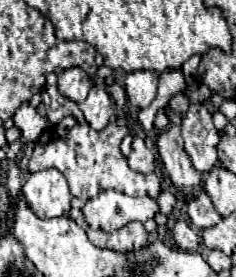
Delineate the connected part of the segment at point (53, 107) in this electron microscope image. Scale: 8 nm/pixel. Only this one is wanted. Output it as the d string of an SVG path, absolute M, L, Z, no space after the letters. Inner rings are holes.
M46 87L42 91L42 103L44 103L44 109L46 109L46 119L56 125L62 117L66 115L72 115L76 119L82 119L82 111L78 109L78 105L74 101L70 101L68 97L64 97L58 87Z

